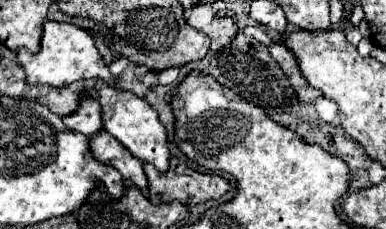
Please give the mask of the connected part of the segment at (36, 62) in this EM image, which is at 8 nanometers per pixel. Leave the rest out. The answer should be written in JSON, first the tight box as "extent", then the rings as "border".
{"extent":[16,21,114,87],"border":[[[46,21],[42,41],[40,41],[40,51],[30,53],[26,49],[18,49],[16,61],[24,69],[26,83],[30,83],[30,85],[46,83],[52,87],[62,87],[62,85],[70,85],[74,81],[90,79],[90,77],[98,77],[98,79],[104,79],[110,83],[114,81],[110,69],[106,67],[106,63],[102,61],[96,45],[94,45],[94,37],[88,31],[84,31],[72,23]]]}

